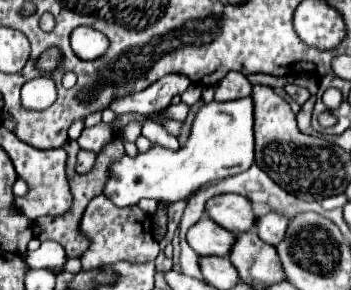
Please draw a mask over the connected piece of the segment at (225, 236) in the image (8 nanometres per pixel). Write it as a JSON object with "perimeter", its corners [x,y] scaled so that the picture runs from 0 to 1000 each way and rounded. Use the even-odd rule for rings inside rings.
{"perimeter":[[[570,752],[530,807],[530,834],[570,883],[650,883],[667,821],[661,800],[638,793],[598,752]]]}

